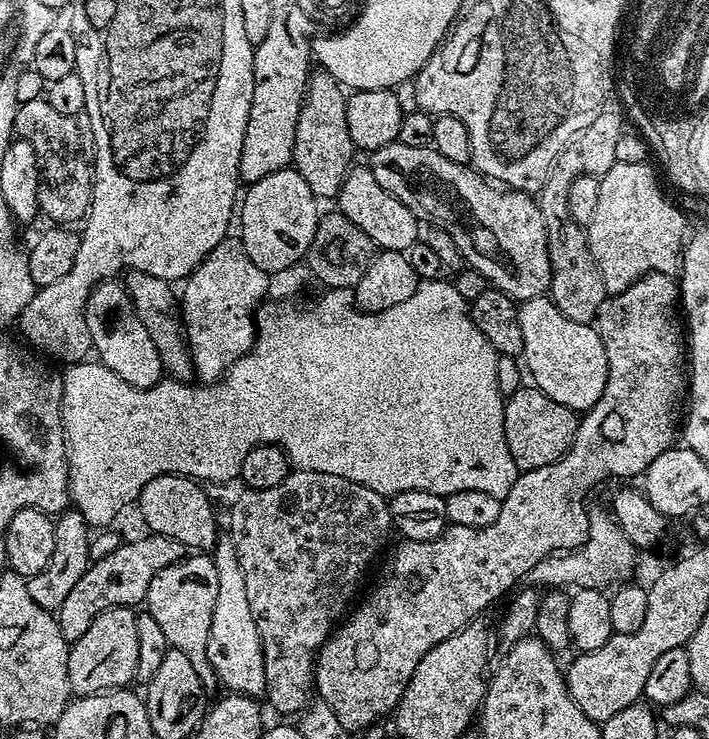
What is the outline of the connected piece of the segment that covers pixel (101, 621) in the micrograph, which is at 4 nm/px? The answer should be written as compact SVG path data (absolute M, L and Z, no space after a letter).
M121 606L107 608L86 626L86 634L82 638L71 641L68 649L68 673L70 674L70 686L72 696L96 696L99 692L114 692L118 688L128 688L136 680L138 670L138 622L137 613L131 607Z

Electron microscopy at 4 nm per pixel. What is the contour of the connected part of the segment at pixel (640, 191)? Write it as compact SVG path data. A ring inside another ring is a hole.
M651 163L618 164L600 176L598 211L586 225L588 245L611 294L626 290L648 272L676 274L682 268L686 243L684 216L664 197Z

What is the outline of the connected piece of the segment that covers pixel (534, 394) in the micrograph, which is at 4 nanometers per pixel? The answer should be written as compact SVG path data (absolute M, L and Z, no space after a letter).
M521 386L504 401L506 446L520 472L538 470L538 466L550 466L565 456L572 449L577 423L577 413L562 406L562 402L554 402L554 398L535 386Z

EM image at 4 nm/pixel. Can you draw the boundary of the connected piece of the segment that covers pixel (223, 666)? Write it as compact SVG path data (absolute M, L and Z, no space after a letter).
M221 535L210 555L218 570L218 598L214 601L214 622L210 622L209 662L219 683L228 687L225 689L229 693L256 698L263 693L266 682L264 655L258 626L254 626L254 614L250 614L250 602L246 602L246 578L242 566L238 566L231 535Z

